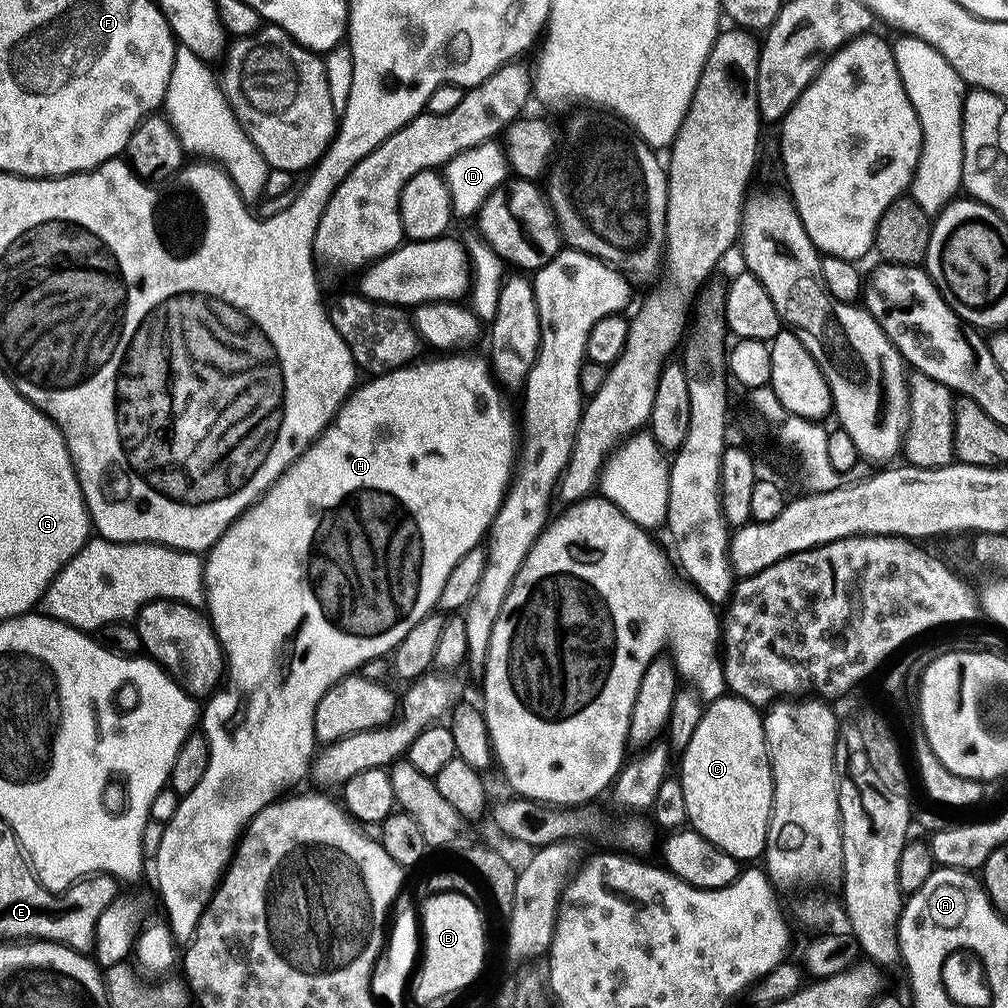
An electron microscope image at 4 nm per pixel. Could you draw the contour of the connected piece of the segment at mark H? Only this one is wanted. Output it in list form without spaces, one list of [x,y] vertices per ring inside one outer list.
[[[444,354],[439,357],[441,360],[417,363],[396,372],[377,375],[368,380],[369,384],[361,383],[340,407],[340,413],[336,415],[333,424],[318,437],[305,456],[291,464],[284,477],[249,512],[242,513],[230,526],[227,534],[207,553],[204,566],[206,612],[212,627],[216,629],[216,637],[224,648],[226,676],[229,681],[232,679],[232,685],[219,693],[225,712],[208,712],[205,716],[203,713],[202,735],[208,741],[209,768],[194,792],[181,799],[177,814],[165,825],[162,844],[154,858],[158,888],[168,914],[166,920],[177,945],[187,946],[192,943],[198,922],[208,909],[209,902],[253,818],[262,809],[277,803],[287,793],[284,792],[287,788],[302,783],[307,776],[309,779],[318,755],[316,711],[322,698],[326,698],[329,690],[342,683],[347,676],[357,675],[370,661],[385,659],[395,652],[402,638],[406,638],[406,634],[410,634],[410,630],[414,630],[414,626],[418,626],[422,618],[433,615],[437,611],[447,579],[471,551],[485,543],[486,537],[491,533],[492,523],[508,497],[518,467],[518,420],[517,417],[516,420],[512,417],[511,410],[504,405],[505,393],[492,375],[489,361],[468,355],[472,354]]]

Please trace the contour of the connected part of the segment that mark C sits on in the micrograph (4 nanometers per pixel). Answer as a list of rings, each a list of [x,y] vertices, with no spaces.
[[[731,694],[724,695],[720,700],[711,701],[694,738],[690,738],[690,746],[682,753],[682,760],[684,765],[680,768],[680,784],[684,787],[682,798],[686,802],[688,824],[702,838],[730,854],[735,860],[759,861],[767,850],[772,803],[776,793],[772,781],[772,759],[768,757],[768,743],[761,709]]]

